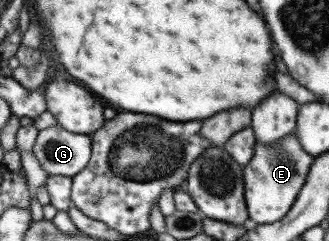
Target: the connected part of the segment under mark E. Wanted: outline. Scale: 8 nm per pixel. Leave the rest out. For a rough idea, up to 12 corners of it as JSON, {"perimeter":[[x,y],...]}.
{"perimeter":[[295,134],[255,140],[242,166],[248,223],[281,220],[312,162]]}

